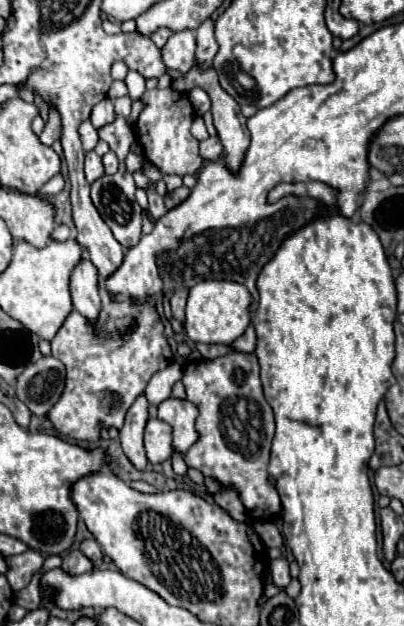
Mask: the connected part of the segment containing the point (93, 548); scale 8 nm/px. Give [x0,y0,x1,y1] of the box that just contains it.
[79,539,103,561]

